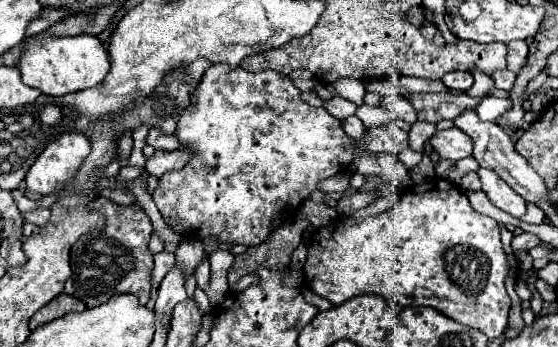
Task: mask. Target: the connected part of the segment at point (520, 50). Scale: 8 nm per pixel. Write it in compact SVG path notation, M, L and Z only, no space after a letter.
M521 40L509 42L507 44L507 68L517 74L527 60L527 52L529 52L529 48L525 42L521 42Z

